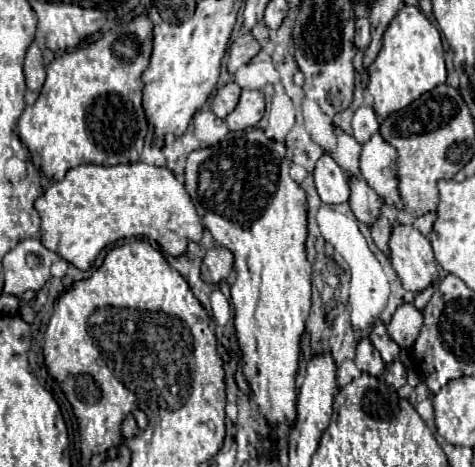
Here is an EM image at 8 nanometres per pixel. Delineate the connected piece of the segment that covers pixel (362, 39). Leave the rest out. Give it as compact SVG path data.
M358 18L356 20L356 46L366 48L370 44L370 20L368 18Z

